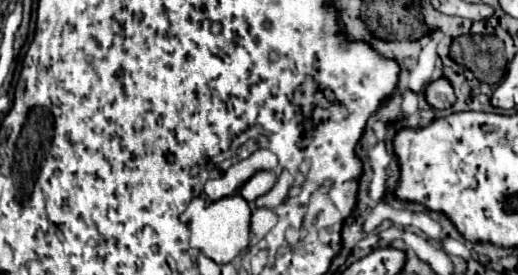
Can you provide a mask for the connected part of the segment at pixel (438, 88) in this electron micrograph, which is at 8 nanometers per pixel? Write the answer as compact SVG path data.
M437 79L427 87L427 101L435 109L449 109L455 103L455 93L447 79Z

